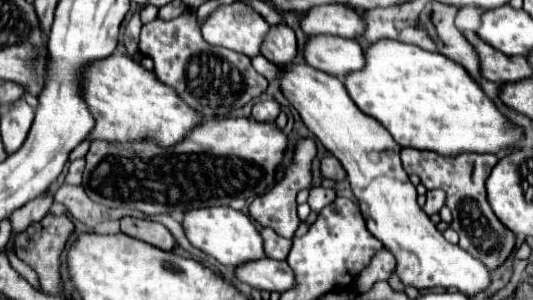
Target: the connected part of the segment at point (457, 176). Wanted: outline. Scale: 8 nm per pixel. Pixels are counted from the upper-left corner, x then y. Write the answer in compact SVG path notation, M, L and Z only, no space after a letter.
M403 148L401 162L407 174L417 174L425 188L441 188L447 194L445 206L453 214L451 228L459 234L459 246L479 258L489 270L495 270L507 260L515 248L515 234L505 228L493 214L487 194L485 180L489 178L493 166L499 162L495 154L459 154L457 158L443 158L435 152L425 152L417 148Z

